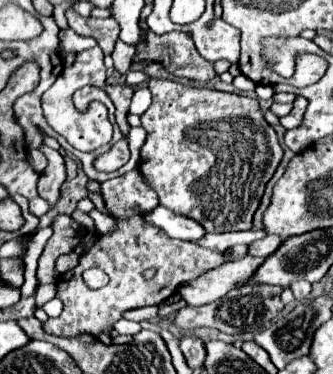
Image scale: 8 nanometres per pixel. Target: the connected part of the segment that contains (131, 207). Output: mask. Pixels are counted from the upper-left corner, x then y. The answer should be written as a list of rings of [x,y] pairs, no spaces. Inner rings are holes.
[[[137,168],[119,178],[103,182],[101,196],[105,200],[109,214],[115,218],[117,228],[109,234],[97,236],[93,248],[81,254],[77,268],[59,276],[57,298],[63,302],[63,312],[61,316],[49,318],[43,324],[45,332],[49,334],[57,336],[77,336],[81,332],[93,336],[101,332],[109,334],[113,322],[121,318],[125,310],[161,304],[163,300],[171,298],[181,284],[191,282],[193,278],[199,278],[201,274],[227,262],[221,252],[207,250],[191,242],[173,240],[167,234],[163,234],[157,226],[145,220],[145,214],[159,204],[159,196],[147,184],[147,180],[141,176]],[[87,268],[101,268],[103,272],[107,272],[109,284],[99,290],[91,290],[89,286],[85,286],[81,274]],[[147,268],[157,268],[157,274],[151,280],[143,278],[143,272]]]

